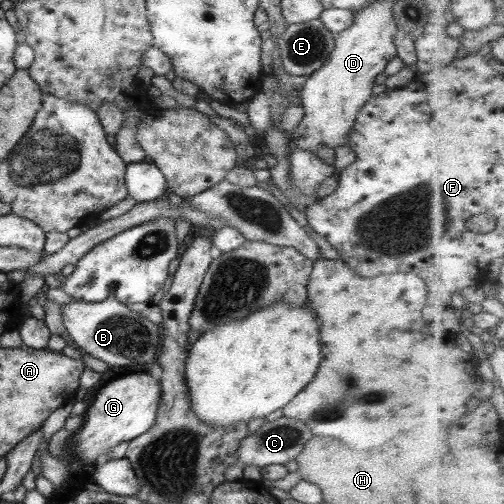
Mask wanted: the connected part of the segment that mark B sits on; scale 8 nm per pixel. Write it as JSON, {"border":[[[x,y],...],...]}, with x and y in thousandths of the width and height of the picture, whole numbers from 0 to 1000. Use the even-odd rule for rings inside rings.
{"border":[[[224,589],[194,601],[147,597],[119,609],[123,641],[139,673],[177,706],[206,718],[214,730],[304,720],[319,694],[319,651],[282,625],[262,617]]]}

